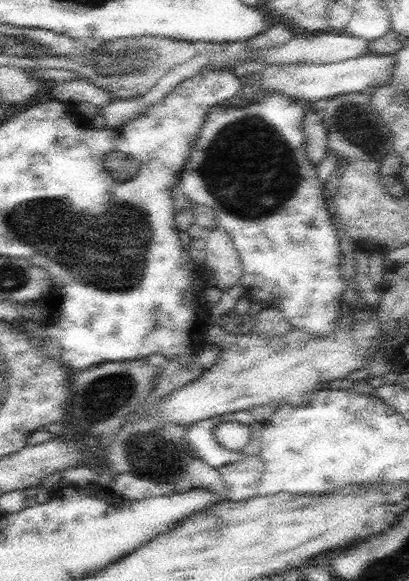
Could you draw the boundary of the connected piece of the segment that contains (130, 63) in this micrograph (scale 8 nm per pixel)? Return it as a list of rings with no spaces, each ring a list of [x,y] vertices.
[[[143,36],[105,43],[97,49],[86,49],[85,66],[91,66],[95,74],[89,78],[103,90],[110,92],[113,101],[140,97],[149,92],[162,76],[179,64],[190,61],[198,54],[198,46],[189,40],[175,40],[163,36]]]

